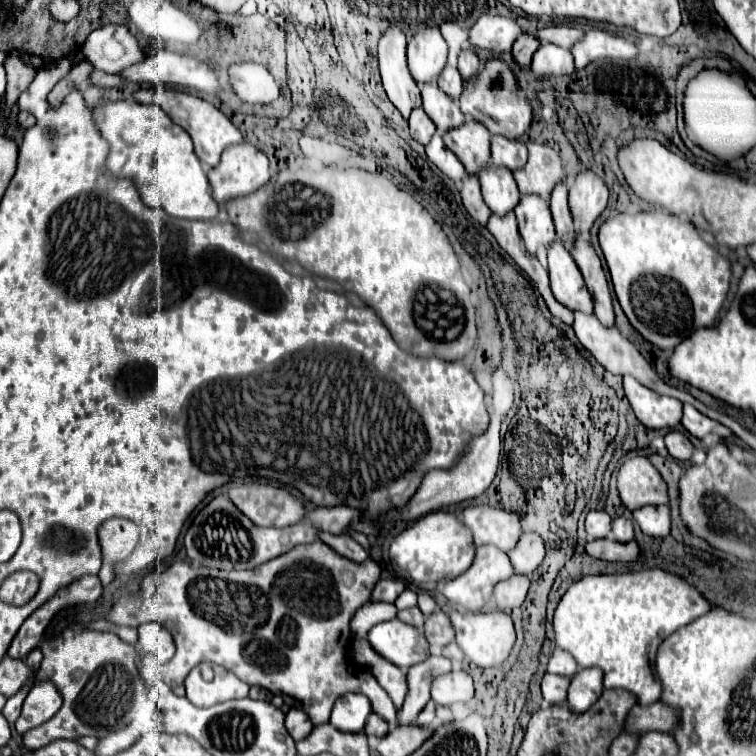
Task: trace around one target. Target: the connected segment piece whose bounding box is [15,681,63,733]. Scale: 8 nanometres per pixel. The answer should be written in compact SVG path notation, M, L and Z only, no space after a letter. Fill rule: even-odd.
M49 681L37 683L25 697L23 711L15 723L17 731L25 733L31 727L47 723L61 709L61 703L63 703L63 699L61 699L59 691L53 687L53 683L49 683Z

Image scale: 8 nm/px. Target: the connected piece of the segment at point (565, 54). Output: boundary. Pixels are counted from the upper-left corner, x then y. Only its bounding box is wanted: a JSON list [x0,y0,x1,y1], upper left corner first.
[531,43,575,77]

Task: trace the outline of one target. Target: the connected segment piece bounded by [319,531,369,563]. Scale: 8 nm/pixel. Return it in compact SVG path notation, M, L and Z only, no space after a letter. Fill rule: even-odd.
M319 531L319 541L323 541L335 553L339 553L341 557L345 557L349 561L363 563L369 559L369 553L357 541L353 541L349 535L331 535L327 531Z

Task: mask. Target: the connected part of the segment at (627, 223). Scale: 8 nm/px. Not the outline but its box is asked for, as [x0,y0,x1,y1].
[599,213,731,349]

